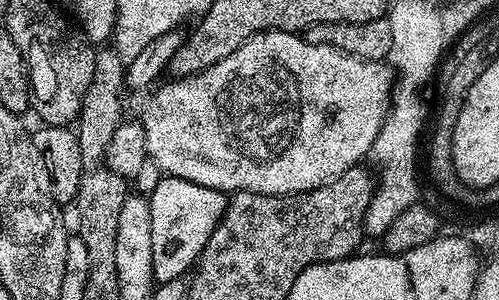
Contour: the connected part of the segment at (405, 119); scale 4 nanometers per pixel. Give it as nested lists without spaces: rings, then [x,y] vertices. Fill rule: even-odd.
[[[409,83],[405,87],[395,87],[389,114],[385,124],[373,142],[372,158],[377,158],[381,166],[381,179],[376,180],[373,200],[365,214],[364,230],[380,232],[391,225],[399,213],[407,210],[412,203],[418,202],[417,195],[417,138],[425,127],[425,106],[423,99],[409,99]]]

